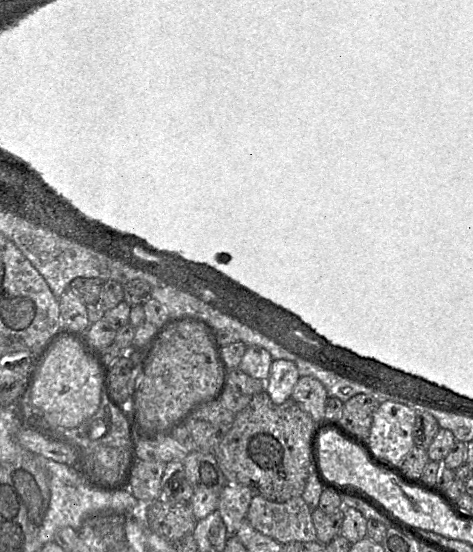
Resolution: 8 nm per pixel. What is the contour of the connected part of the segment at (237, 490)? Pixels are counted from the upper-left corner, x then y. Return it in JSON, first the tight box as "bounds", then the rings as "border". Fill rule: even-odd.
{"bounds":[218,484,253,535],"border":[[[227,484],[219,497],[218,511],[229,535],[236,535],[247,518],[253,491],[247,486]]]}

